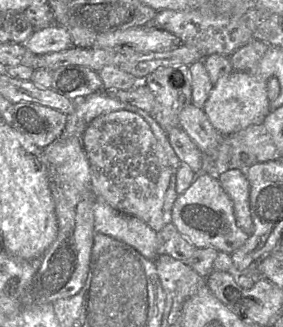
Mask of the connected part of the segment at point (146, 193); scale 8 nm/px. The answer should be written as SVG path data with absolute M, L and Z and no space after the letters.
M125 110L102 114L86 128L82 144L90 163L91 187L96 197L122 213L141 219L156 233L160 232L165 225L163 203L171 166L145 120Z

